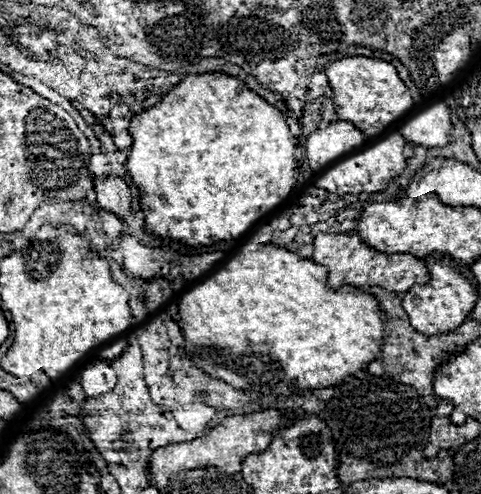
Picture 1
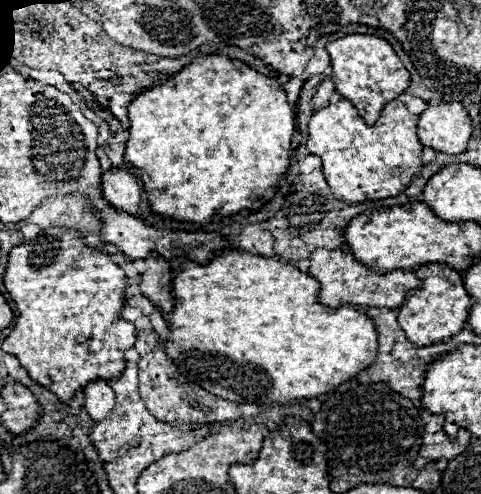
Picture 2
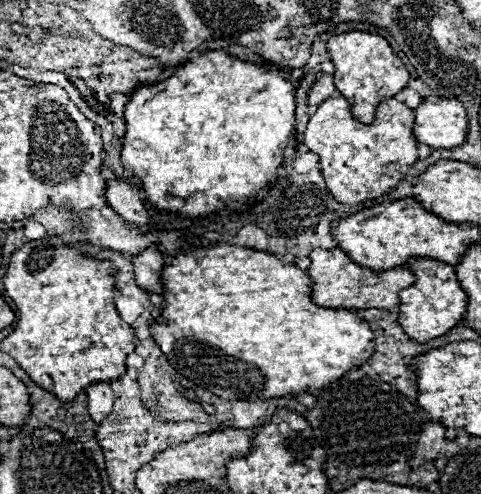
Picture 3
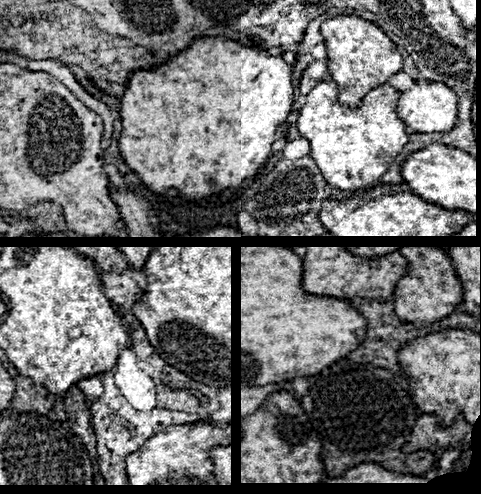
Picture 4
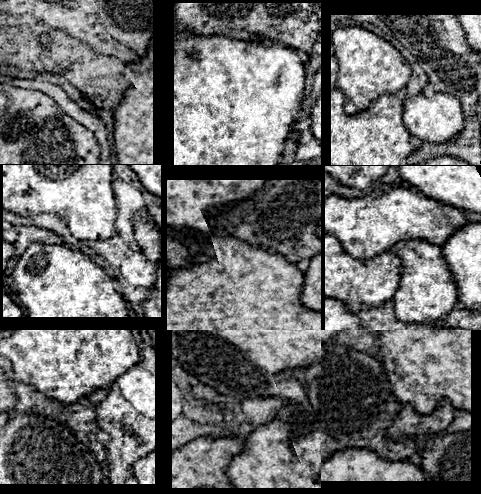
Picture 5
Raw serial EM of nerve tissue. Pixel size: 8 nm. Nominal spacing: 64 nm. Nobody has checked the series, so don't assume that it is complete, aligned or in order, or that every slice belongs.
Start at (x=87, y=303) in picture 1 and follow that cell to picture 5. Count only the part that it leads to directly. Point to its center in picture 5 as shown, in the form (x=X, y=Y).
(x=70, y=341)

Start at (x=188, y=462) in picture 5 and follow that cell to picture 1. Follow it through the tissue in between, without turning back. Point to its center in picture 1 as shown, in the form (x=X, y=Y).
(x=201, y=485)

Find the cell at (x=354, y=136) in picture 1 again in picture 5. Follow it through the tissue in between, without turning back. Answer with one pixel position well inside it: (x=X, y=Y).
(x=361, y=154)

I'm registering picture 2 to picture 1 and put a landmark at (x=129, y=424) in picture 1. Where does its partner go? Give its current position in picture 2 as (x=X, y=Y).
(x=128, y=442)

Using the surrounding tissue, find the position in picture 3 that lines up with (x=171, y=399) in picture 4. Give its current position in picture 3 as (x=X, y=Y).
(x=181, y=408)

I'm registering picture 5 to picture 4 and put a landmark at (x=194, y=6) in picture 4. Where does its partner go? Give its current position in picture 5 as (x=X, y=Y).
(x=203, y=9)

